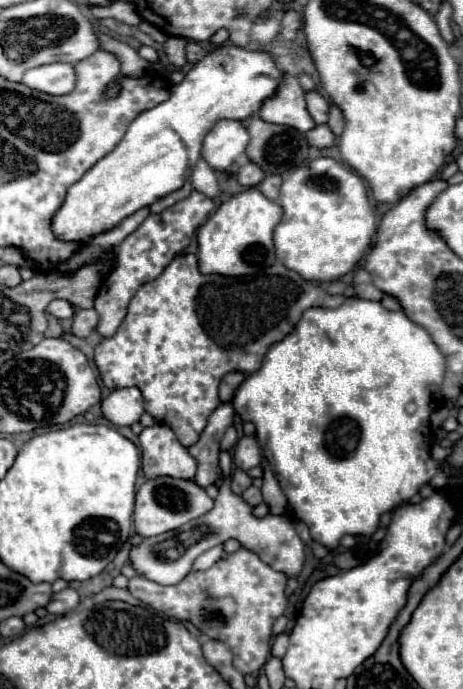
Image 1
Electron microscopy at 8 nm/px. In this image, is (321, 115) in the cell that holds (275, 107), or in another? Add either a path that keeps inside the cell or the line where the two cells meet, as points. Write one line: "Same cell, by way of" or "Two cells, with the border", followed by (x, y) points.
Two cells, with the border (305, 91), (305, 99), (308, 112), (310, 113), (310, 116), (314, 119), (314, 122), (316, 122), (317, 125)

